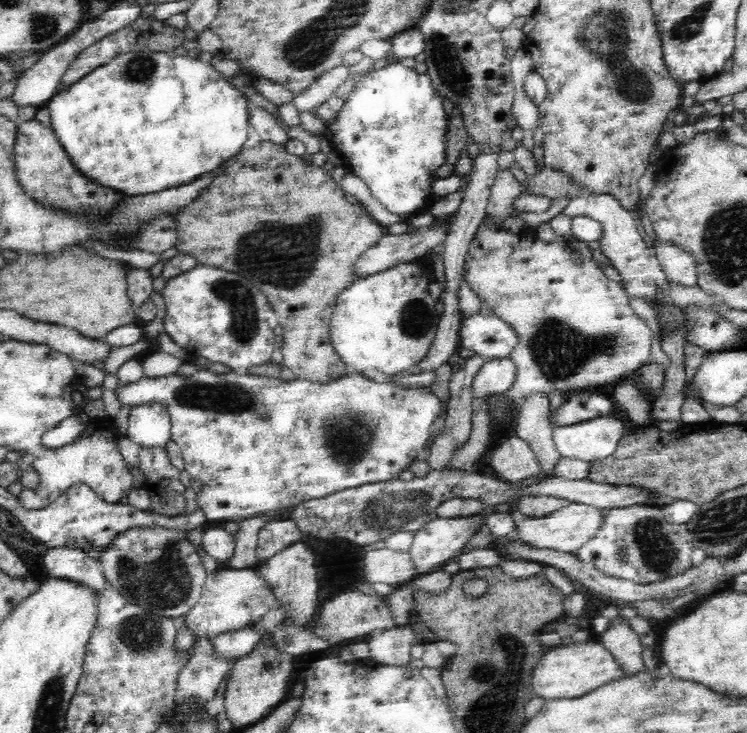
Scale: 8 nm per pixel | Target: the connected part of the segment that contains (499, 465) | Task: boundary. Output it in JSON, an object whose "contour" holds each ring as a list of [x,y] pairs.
{"contour":[[[513,432],[491,450],[490,466],[506,482],[516,483],[540,472],[535,452]]]}

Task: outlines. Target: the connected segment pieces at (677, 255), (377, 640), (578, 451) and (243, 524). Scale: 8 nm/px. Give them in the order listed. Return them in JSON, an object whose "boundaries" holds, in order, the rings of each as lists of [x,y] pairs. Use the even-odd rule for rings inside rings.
{"boundaries":[[[[658,237],[654,238],[654,249],[658,263],[670,282],[688,287],[698,284],[697,265],[688,252]]],[[[409,624],[376,632],[368,640],[370,660],[379,665],[410,663],[412,642],[419,640],[418,633]]],[[[614,414],[553,427],[553,441],[560,456],[590,464],[610,456],[625,434],[624,422]]],[[[282,509],[268,510],[240,522],[240,530],[234,535],[236,546],[234,554],[227,560],[228,569],[257,568],[257,538],[260,529],[272,520],[279,520]]]]}

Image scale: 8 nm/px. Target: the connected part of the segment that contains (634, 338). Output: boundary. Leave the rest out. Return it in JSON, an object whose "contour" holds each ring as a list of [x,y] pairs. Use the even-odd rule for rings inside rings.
{"contour":[[[500,169],[496,174],[496,180],[491,189],[490,204],[487,205],[486,218],[490,220],[490,224],[482,224],[479,226],[478,232],[475,232],[472,242],[469,245],[465,260],[465,270],[463,280],[468,283],[468,287],[472,289],[476,295],[482,300],[485,310],[498,316],[501,320],[504,320],[510,327],[517,333],[516,348],[512,348],[510,353],[511,359],[516,363],[516,384],[510,387],[506,392],[500,394],[500,397],[508,403],[514,403],[516,401],[522,401],[524,396],[528,394],[536,394],[536,392],[542,392],[544,394],[550,394],[554,390],[560,390],[565,396],[580,391],[583,389],[595,388],[606,384],[612,384],[616,380],[623,380],[626,377],[626,372],[634,372],[644,365],[650,357],[650,350],[652,350],[652,330],[650,326],[644,321],[640,320],[638,314],[632,309],[630,305],[629,296],[626,291],[620,286],[619,282],[612,281],[604,275],[604,271],[600,269],[596,260],[592,255],[593,245],[578,240],[572,232],[566,235],[558,236],[553,243],[546,243],[539,239],[536,235],[525,235],[525,234],[510,234],[510,232],[504,232],[504,230],[498,230],[498,224],[506,218],[506,214],[512,210],[512,200],[522,194],[522,184],[518,184],[518,180],[514,177],[510,169]]]}

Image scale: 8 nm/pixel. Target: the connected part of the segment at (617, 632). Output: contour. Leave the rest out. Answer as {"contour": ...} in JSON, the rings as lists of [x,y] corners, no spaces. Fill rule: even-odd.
{"contour":[[[619,614],[610,621],[610,626],[596,638],[614,655],[617,664],[629,676],[641,675],[645,670],[643,648],[638,635],[626,623],[626,614]]]}

